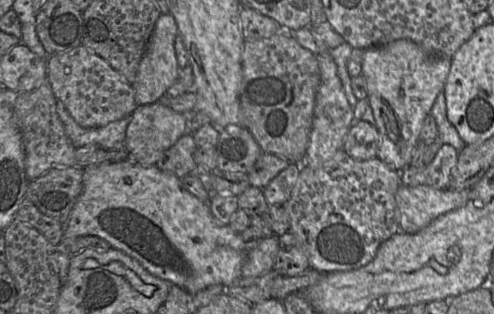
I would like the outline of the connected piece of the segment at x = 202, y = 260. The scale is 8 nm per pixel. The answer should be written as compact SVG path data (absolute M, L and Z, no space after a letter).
M128 158L117 162L102 162L99 164L89 165L83 168L83 189L75 202L69 218L64 226L65 238L77 238L80 236L97 236L104 239L111 248L115 248L135 259L147 270L150 274L170 282L189 293L197 293L212 285L223 285L225 288L233 284L241 277L241 268L244 263L246 253L240 233L233 231L229 225L223 225L215 220L213 217L209 204L200 201L196 196L191 194L183 185L180 178L171 172L166 172L158 169L156 165L144 167L139 163Z

